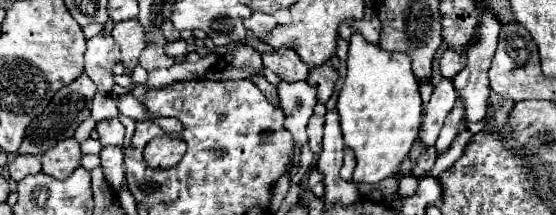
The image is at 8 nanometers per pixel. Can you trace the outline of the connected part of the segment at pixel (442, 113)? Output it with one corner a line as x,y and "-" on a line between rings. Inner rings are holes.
442,79
434,87
428,107
424,110
421,124
423,130
419,132
417,138
417,141
421,142
426,149
435,145
444,121
453,109
456,100
457,93
450,79

